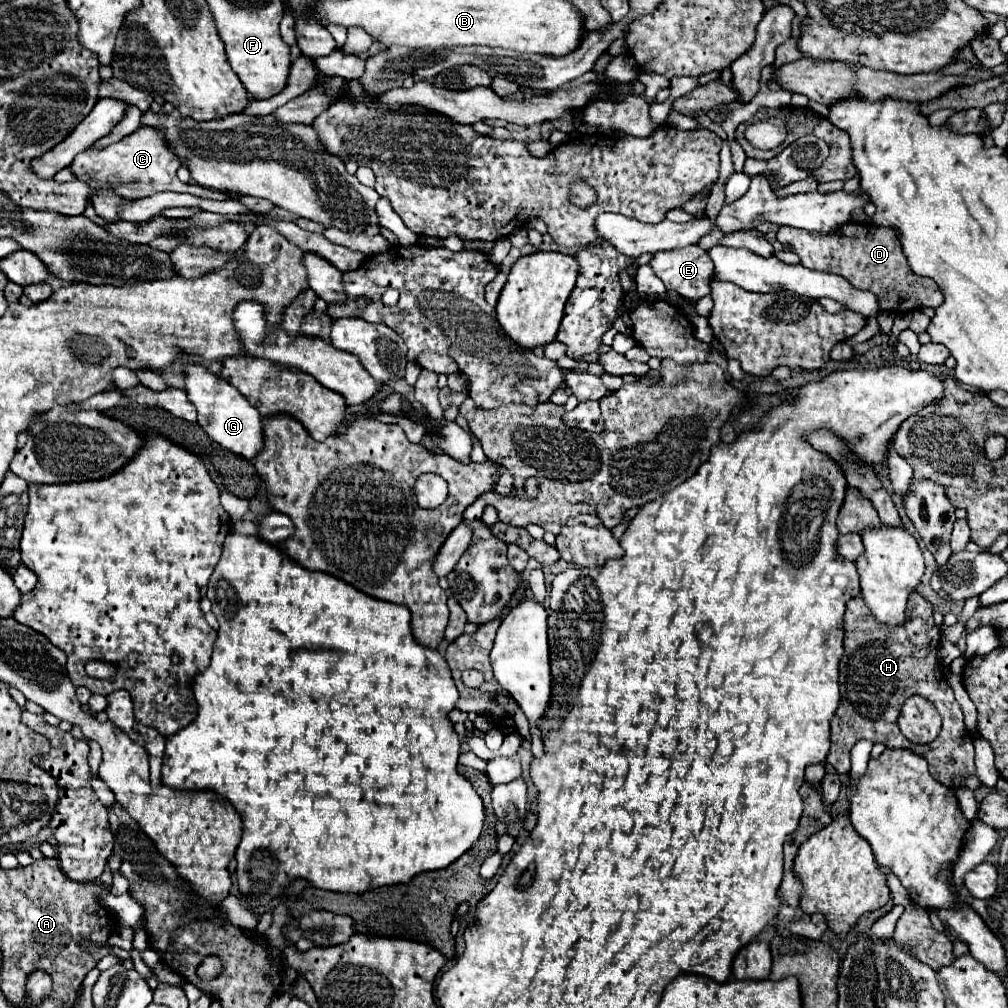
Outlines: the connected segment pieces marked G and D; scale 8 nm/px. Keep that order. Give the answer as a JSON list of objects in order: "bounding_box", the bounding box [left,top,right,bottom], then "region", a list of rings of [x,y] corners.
[{"bounding_box":[184,361,262,459],"region":[[[184,361],[184,385],[186,385],[188,401],[198,411],[200,427],[216,443],[246,459],[252,459],[252,455],[258,455],[258,451],[262,449],[262,425],[260,425],[262,415],[258,413],[256,407],[248,403],[248,399],[238,389],[226,383],[226,379],[208,371],[204,365],[188,363],[188,361]]]},{"bounding_box":[776,221,944,311],"region":[[[848,221],[832,233],[812,233],[796,227],[780,227],[776,237],[782,245],[792,247],[804,267],[814,271],[838,273],[854,287],[878,293],[880,309],[898,311],[902,307],[902,311],[908,311],[918,307],[938,307],[944,301],[942,291],[938,289],[934,279],[920,277],[910,269],[902,253],[900,239],[892,227],[858,225]]]}]

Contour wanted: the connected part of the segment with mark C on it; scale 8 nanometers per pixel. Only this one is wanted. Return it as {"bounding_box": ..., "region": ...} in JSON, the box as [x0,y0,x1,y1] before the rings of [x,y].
{"bounding_box":[70,127,232,201],"region":[[[140,127],[132,135],[124,137],[122,141],[118,141],[106,149],[90,147],[90,149],[82,151],[80,155],[76,155],[74,161],[70,163],[70,167],[78,179],[86,181],[92,187],[112,189],[114,193],[118,193],[120,197],[126,197],[126,199],[140,199],[140,197],[154,195],[158,191],[192,193],[198,197],[218,201],[232,199],[230,193],[224,195],[222,191],[206,189],[200,185],[192,185],[191,187],[190,184],[178,181],[176,169],[179,169],[180,166],[181,161],[172,151],[168,139],[164,137],[164,133],[160,129],[154,129],[154,127]]]}

